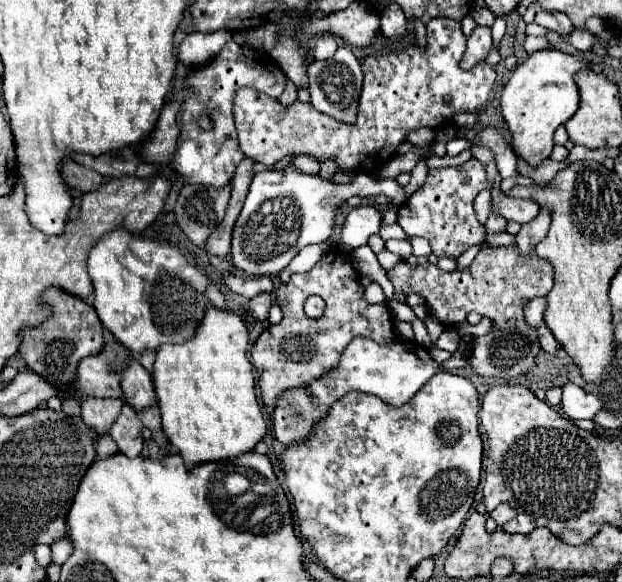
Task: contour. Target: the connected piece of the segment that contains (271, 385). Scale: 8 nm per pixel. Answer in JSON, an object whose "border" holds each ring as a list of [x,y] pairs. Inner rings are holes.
{"border":[[[337,246],[329,248],[309,272],[291,274],[289,284],[277,288],[277,304],[283,310],[283,320],[277,326],[269,326],[251,348],[253,366],[259,372],[261,398],[267,406],[275,406],[281,392],[309,386],[313,380],[333,370],[355,336],[367,336],[379,344],[399,340],[387,304],[367,304],[363,300],[363,288],[351,254]],[[311,294],[319,294],[327,302],[325,314],[317,320],[307,318],[303,312],[303,302]]]}

